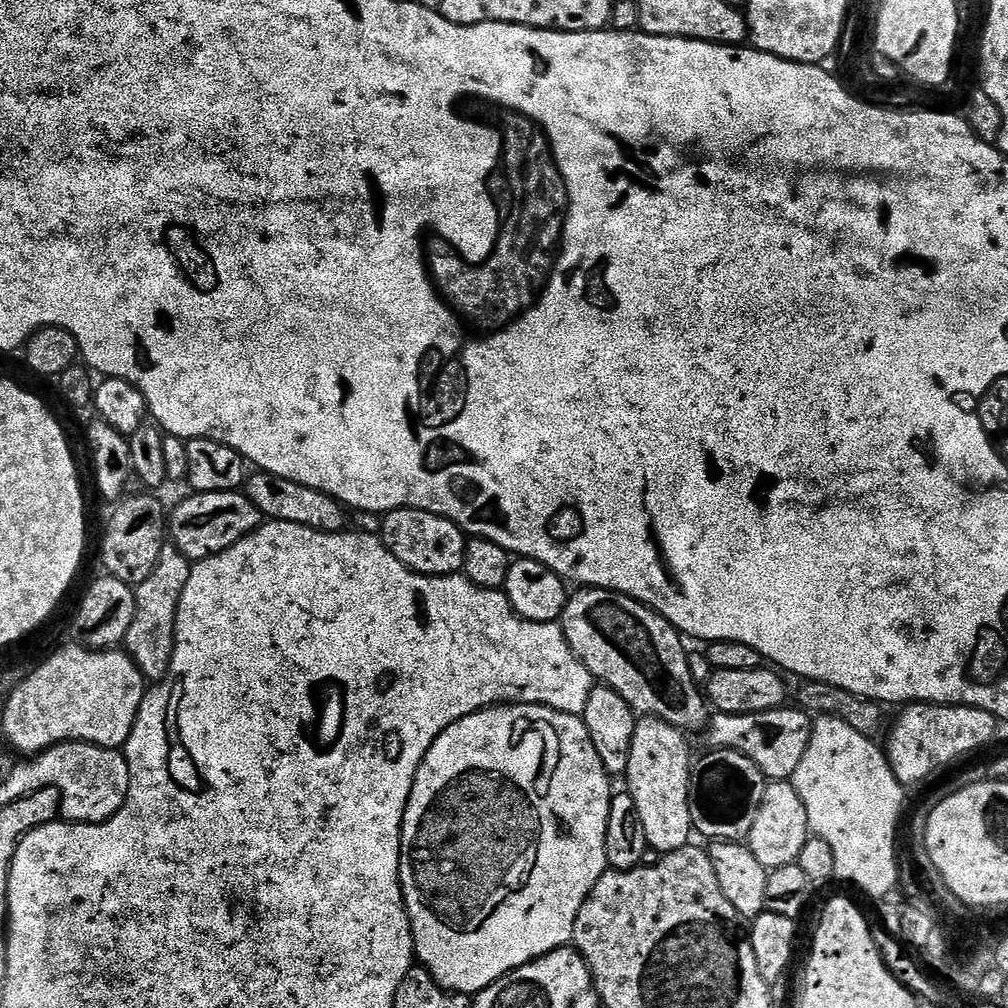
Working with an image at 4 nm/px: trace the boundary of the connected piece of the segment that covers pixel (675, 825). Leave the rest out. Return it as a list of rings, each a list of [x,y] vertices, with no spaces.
[[[655,716],[637,719],[634,730],[634,742],[630,742],[630,762],[626,773],[626,791],[634,798],[634,806],[638,806],[638,818],[642,818],[644,833],[648,839],[649,849],[656,854],[673,852],[679,848],[689,847],[691,836],[694,836],[692,819],[690,818],[690,802],[688,801],[688,783],[692,777],[694,755],[688,749],[689,737],[683,731],[670,726]]]

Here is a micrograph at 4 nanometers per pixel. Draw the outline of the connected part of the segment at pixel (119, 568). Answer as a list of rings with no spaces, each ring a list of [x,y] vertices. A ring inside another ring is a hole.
[[[125,495],[115,505],[112,517],[104,528],[104,541],[100,544],[100,556],[104,559],[103,571],[109,576],[133,586],[146,582],[150,570],[158,566],[158,554],[166,543],[166,508],[160,505],[159,495]]]

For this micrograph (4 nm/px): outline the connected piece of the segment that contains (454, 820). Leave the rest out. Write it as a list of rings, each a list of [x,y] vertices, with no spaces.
[[[502,704],[491,708],[482,708],[480,711],[454,722],[430,746],[426,758],[416,771],[414,786],[410,790],[408,805],[404,811],[404,825],[400,831],[400,885],[404,891],[404,905],[408,907],[408,921],[412,924],[412,942],[414,945],[414,956],[423,967],[430,973],[441,986],[447,988],[449,992],[462,992],[465,994],[479,994],[485,992],[496,980],[500,980],[506,974],[510,974],[515,968],[521,968],[530,963],[531,960],[542,958],[550,954],[556,948],[562,948],[573,943],[572,935],[578,914],[586,902],[586,898],[594,890],[594,886],[600,881],[604,873],[609,871],[608,855],[606,854],[606,830],[608,829],[608,819],[610,818],[610,806],[614,795],[613,781],[610,779],[608,771],[602,766],[602,758],[598,758],[598,750],[594,750],[594,742],[590,742],[590,734],[586,730],[583,719],[578,716],[571,716],[565,712],[559,712],[553,708],[544,708],[540,704]]]

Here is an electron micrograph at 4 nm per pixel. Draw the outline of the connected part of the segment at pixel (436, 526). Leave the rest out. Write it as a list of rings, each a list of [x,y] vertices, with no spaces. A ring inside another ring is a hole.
[[[395,508],[383,520],[384,545],[410,570],[421,572],[423,576],[454,576],[463,569],[468,540],[466,533],[453,520],[417,508]]]

